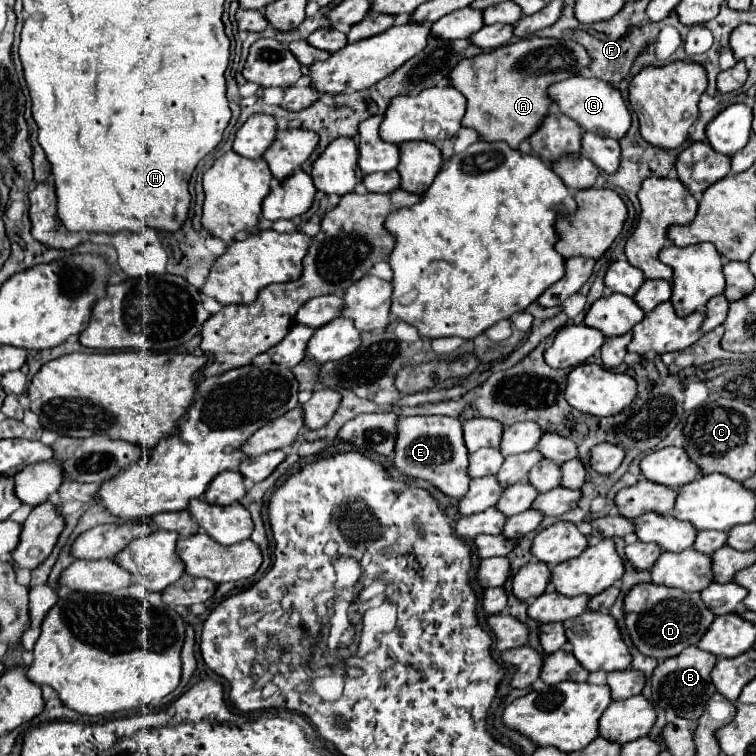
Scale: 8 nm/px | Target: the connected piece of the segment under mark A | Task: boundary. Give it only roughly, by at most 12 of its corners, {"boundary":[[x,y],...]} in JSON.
{"boundary":[[529,37],[459,61],[463,127],[517,149],[589,61]]}

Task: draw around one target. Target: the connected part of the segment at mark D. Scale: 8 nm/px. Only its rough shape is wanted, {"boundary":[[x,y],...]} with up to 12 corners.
{"boundary":[[655,583],[625,597],[637,649],[665,661],[715,615],[699,593]]}

